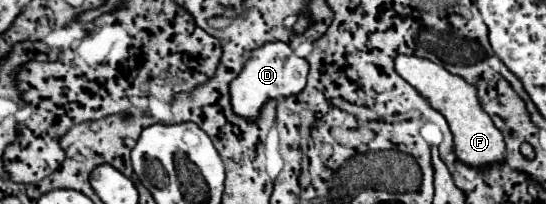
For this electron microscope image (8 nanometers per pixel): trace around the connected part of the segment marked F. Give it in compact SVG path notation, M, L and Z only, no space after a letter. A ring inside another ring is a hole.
M397 56L395 70L413 88L417 88L419 94L425 96L435 110L439 110L447 118L449 128L455 138L455 154L463 164L473 166L473 168L483 168L483 166L503 160L503 154L505 154L503 134L495 128L489 114L481 108L477 88L473 84L465 82L457 74L451 74L441 64L435 64L419 56Z

